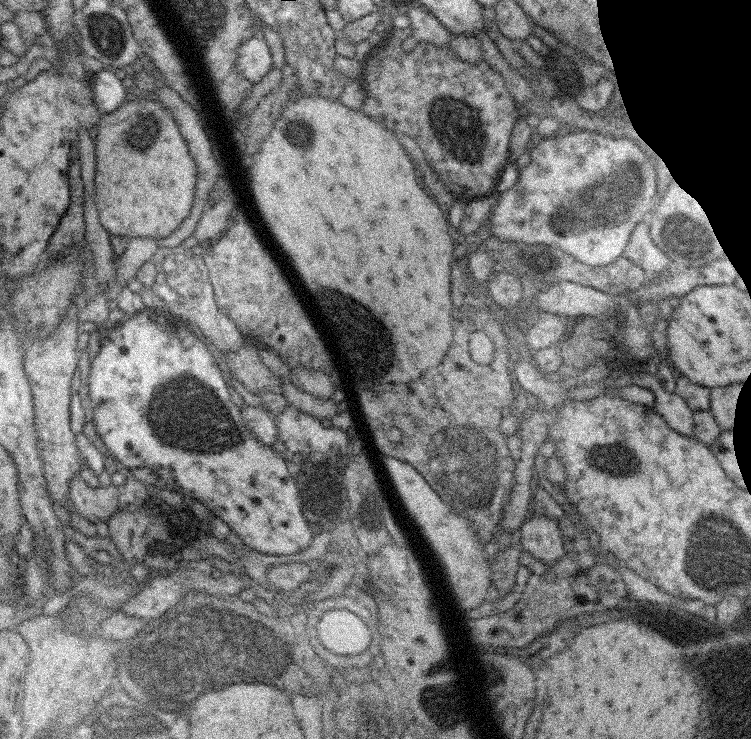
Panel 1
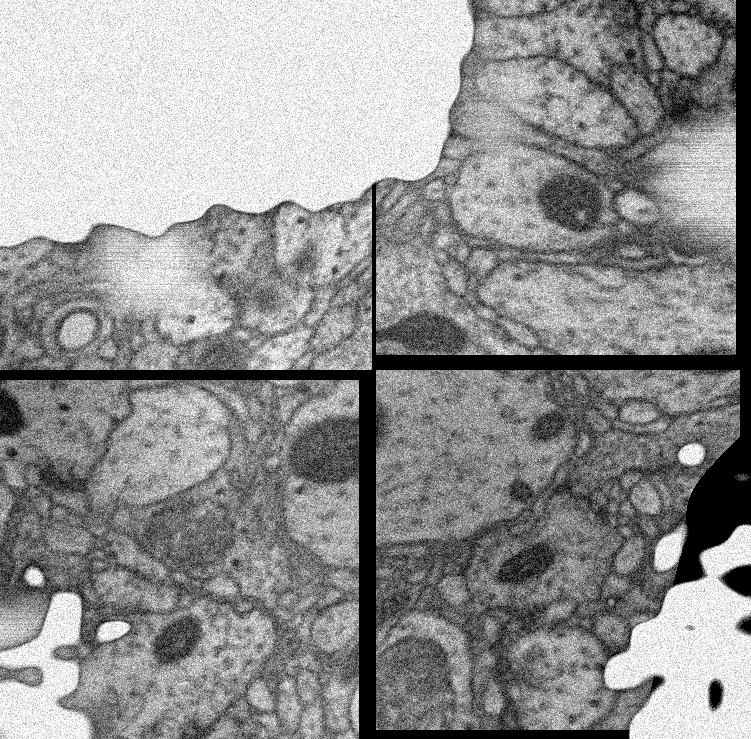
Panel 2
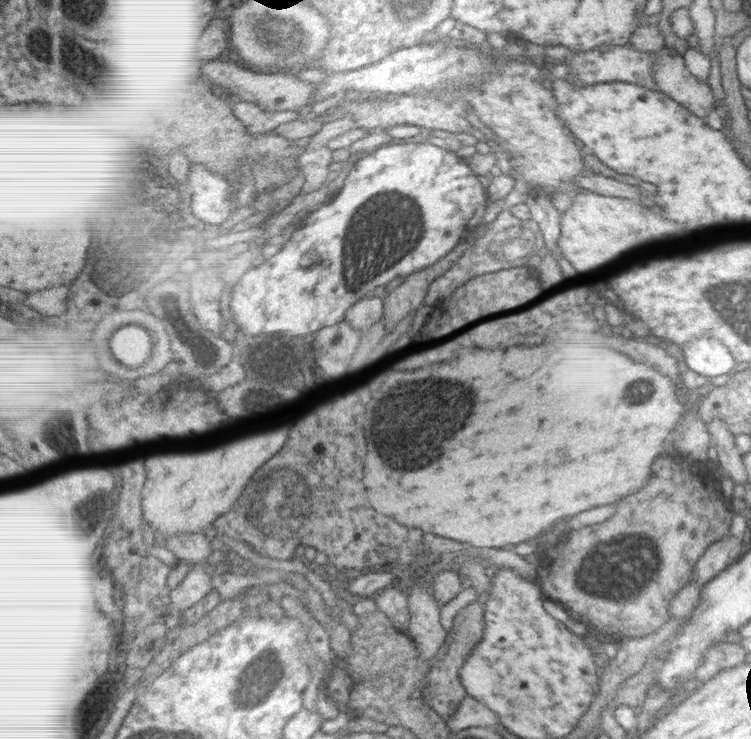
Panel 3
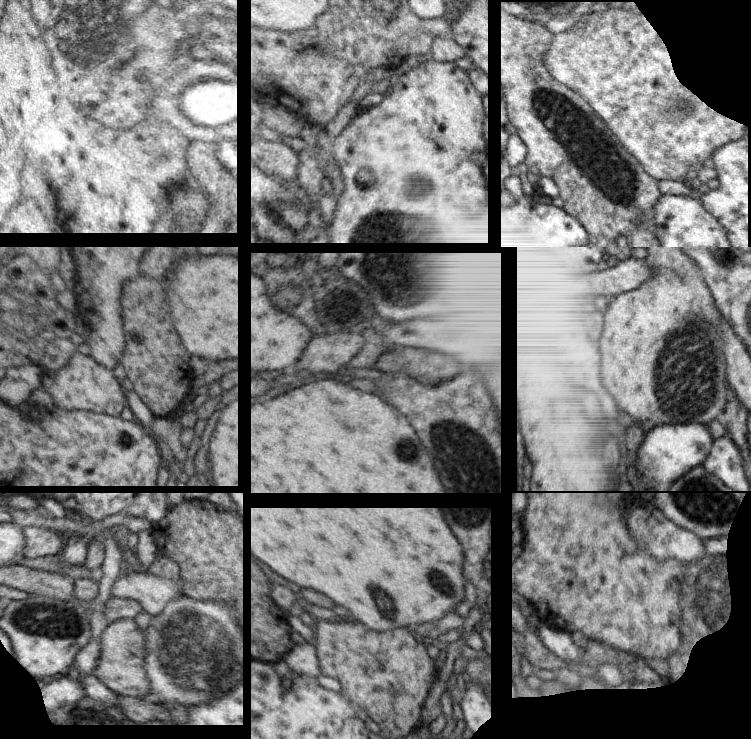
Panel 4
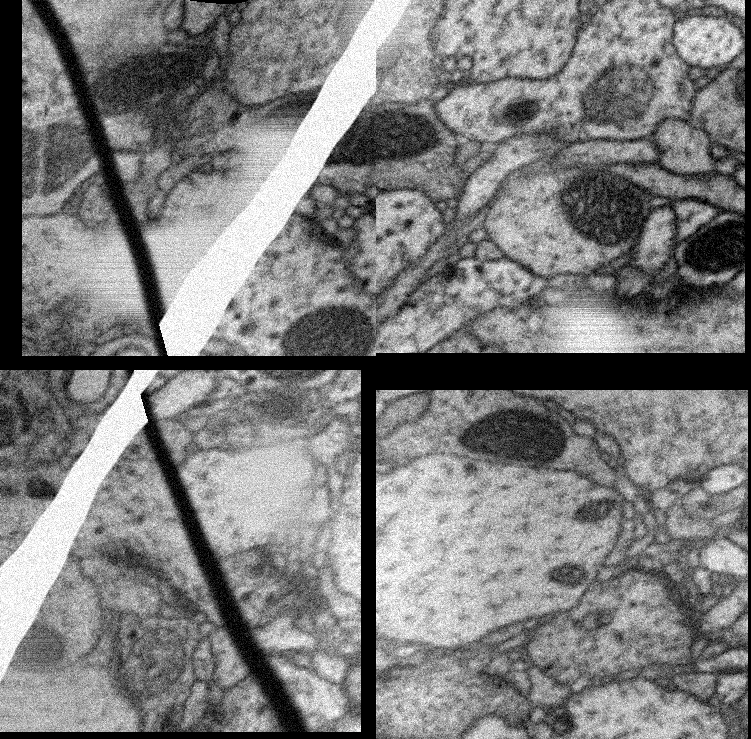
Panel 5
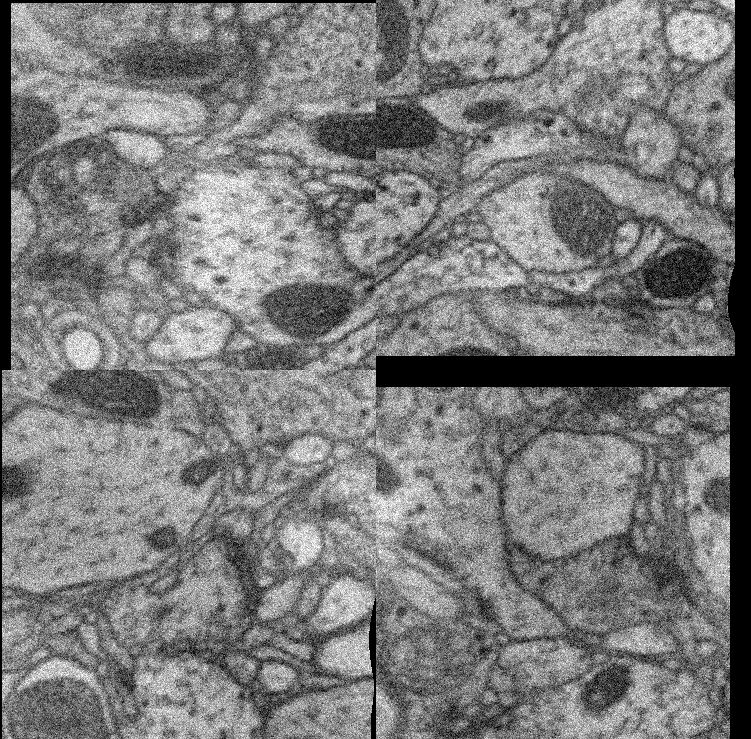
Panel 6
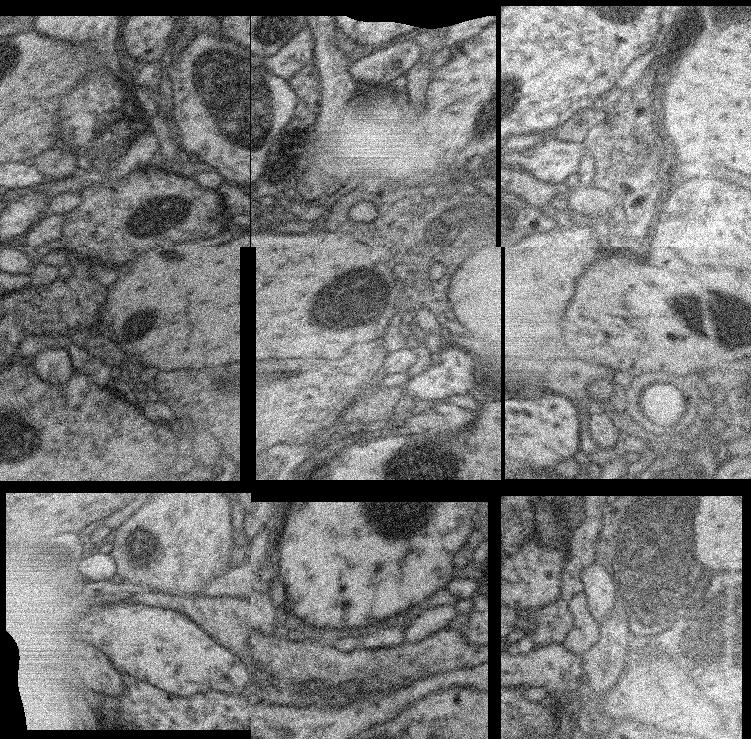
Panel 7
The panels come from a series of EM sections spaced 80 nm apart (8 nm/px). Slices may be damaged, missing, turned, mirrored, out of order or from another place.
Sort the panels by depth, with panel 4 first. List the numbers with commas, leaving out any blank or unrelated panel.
4, 5, 6, 2, 7, 1, 3

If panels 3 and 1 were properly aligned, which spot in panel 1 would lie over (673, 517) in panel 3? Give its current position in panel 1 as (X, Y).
(411, 85)

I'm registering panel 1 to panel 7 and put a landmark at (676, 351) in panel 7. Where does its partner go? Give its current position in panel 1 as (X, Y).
(408, 646)

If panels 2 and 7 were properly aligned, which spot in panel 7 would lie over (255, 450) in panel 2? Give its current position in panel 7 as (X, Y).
(418, 294)

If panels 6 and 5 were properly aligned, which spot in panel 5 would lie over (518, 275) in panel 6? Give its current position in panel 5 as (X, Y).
(537, 291)

